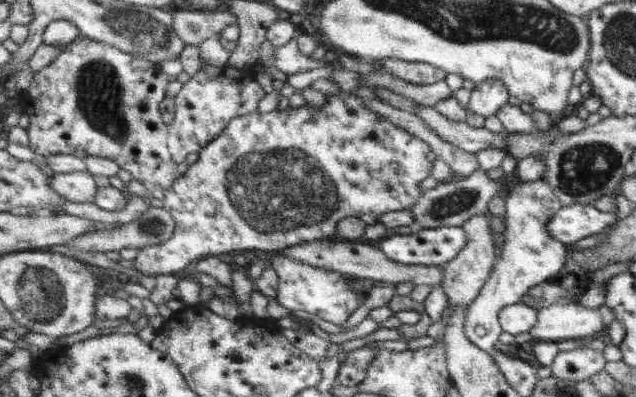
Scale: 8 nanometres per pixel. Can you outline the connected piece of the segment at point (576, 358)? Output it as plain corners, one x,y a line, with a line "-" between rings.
589,346
559,351
551,364
552,375
559,379
582,381
605,368
603,352

